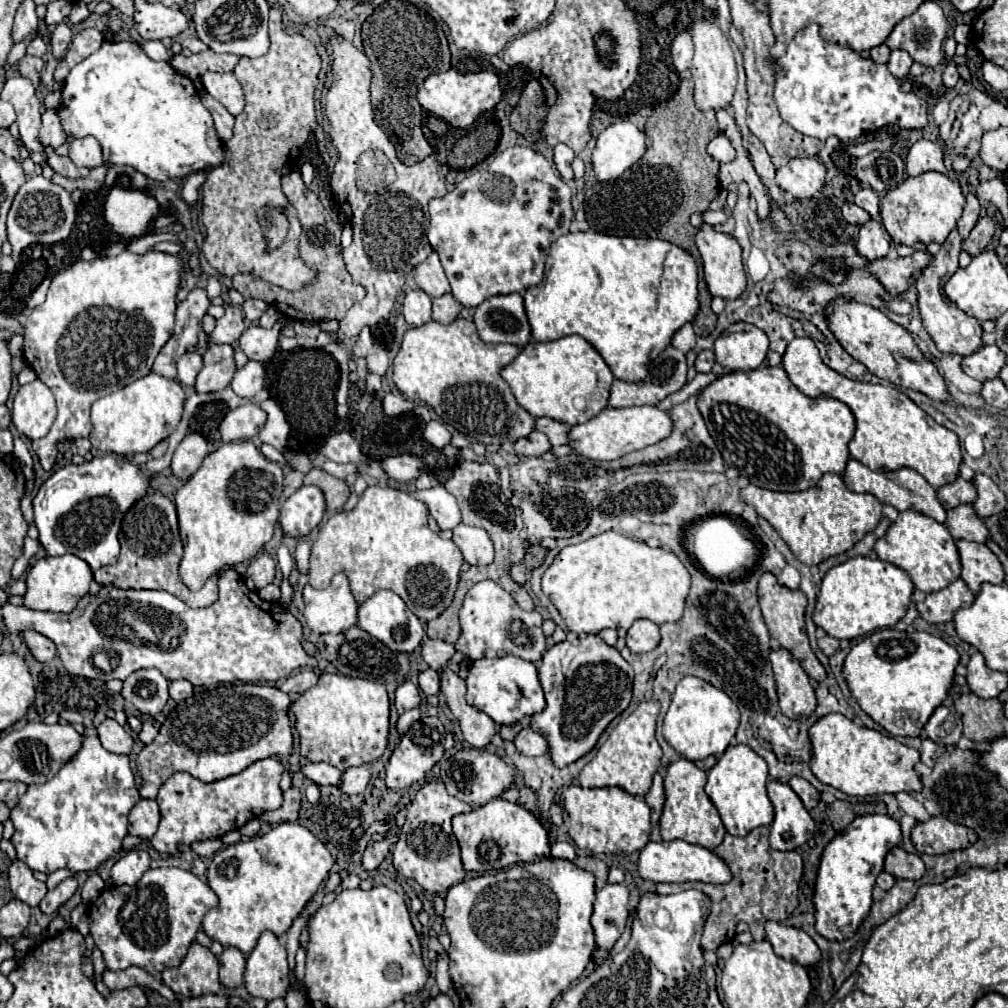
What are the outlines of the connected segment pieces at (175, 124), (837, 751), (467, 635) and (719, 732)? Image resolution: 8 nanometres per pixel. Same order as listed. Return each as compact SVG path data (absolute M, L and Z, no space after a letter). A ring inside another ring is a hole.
M104 40L98 52L72 68L64 80L62 96L64 102L58 114L66 134L74 138L94 136L102 146L104 162L132 166L156 182L186 178L200 170L210 172L224 164L224 144L216 134L212 114L200 102L192 80L178 74L168 62L150 60L140 44Z
M828 714L810 728L812 738L812 762L814 776L838 788L848 796L876 796L898 792L920 792L922 780L916 772L920 752L900 744L898 740L884 736L878 730L860 728L842 714Z
M482 580L468 590L460 610L460 626L462 636L454 646L456 650L464 652L470 660L502 658L514 654L528 662L538 662L546 652L546 638L542 634L542 616L536 610L534 612L520 610L520 606L516 606L516 600L500 584L492 580Z
M686 676L678 682L672 696L672 704L664 718L664 738L666 742L688 760L704 760L706 756L720 756L734 738L740 722L740 712L736 704L724 690L704 682L696 676Z

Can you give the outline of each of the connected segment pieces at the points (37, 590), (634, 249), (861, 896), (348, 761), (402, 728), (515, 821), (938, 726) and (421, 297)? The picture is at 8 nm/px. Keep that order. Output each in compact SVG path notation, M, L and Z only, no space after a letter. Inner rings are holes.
M64 554L58 558L52 556L40 558L26 574L28 592L24 594L24 606L32 610L44 610L44 612L72 612L78 600L84 594L88 594L90 582L92 582L90 566L84 560L76 558L74 554Z
M592 230L570 232L552 244L544 280L526 290L524 306L536 342L550 342L570 334L584 336L602 354L616 378L642 382L648 374L648 362L671 344L676 330L698 314L698 262L690 252L664 240L618 238Z
M858 816L844 832L840 832L826 848L820 860L814 886L816 930L826 940L848 940L856 934L872 906L872 888L878 874L884 870L888 850L902 840L900 824L890 816Z
M320 674L318 684L300 694L292 704L292 714L296 718L294 728L300 736L300 754L310 762L326 762L338 770L348 770L352 766L370 764L380 758L388 748L390 736L390 698L386 686L372 680L350 678L342 674Z
M414 708L414 710L408 710L408 712L404 712L400 718L398 718L398 724L396 724L396 728L398 728L398 732L400 734L404 734L404 732L408 732L408 728L416 722L416 720L420 720L421 711L420 708Z
M496 798L490 804L472 810L470 814L456 816L452 824L466 870L500 870L516 862L530 862L534 858L550 854L550 836L544 824L524 806L512 804L502 798Z
M938 706L934 714L930 716L928 724L924 726L924 732L930 740L942 742L942 744L954 744L962 736L962 722L960 716L948 710L946 706Z
M412 290L406 294L402 304L402 314L410 326L422 326L432 316L430 296L422 290Z

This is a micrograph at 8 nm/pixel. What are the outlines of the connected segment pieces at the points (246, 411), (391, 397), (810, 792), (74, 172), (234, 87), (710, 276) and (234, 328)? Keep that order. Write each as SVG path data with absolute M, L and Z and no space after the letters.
M244 404L236 410L230 410L222 424L220 424L220 434L226 442L234 442L234 440L250 440L254 436L260 434L260 430L266 424L266 412L256 406L256 404Z
M386 394L384 398L384 414L386 416L398 416L398 414L404 414L404 412L410 412L414 410L416 404L412 400L406 400L402 394Z
M794 776L794 778L790 778L788 784L790 784L790 788L800 796L800 800L804 802L804 806L806 806L808 810L812 810L812 808L820 802L820 794L818 794L818 790L816 790L808 780Z
M44 146L44 152L46 152L46 158L48 158L48 164L52 166L52 170L56 174L62 174L62 176L68 176L68 178L82 178L82 176L88 176L88 172L90 172L88 168L76 166L68 156L58 156L52 146Z
M204 72L202 84L210 96L214 96L232 116L238 116L244 110L244 92L234 74Z
M702 224L696 234L696 246L702 256L704 266L704 280L708 284L708 290L712 296L718 296L722 300L736 300L746 290L746 274L742 266L742 248L740 244L726 234L714 232L708 224Z
M226 304L226 312L220 320L216 320L216 328L210 334L212 344L234 344L242 332L246 330L244 326L244 316L242 308L234 304Z

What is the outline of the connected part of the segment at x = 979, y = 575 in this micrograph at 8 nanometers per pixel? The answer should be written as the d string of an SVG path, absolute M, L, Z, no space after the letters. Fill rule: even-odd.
M958 540L956 546L962 562L962 580L974 594L980 592L984 582L1004 584L1004 568L986 544Z

